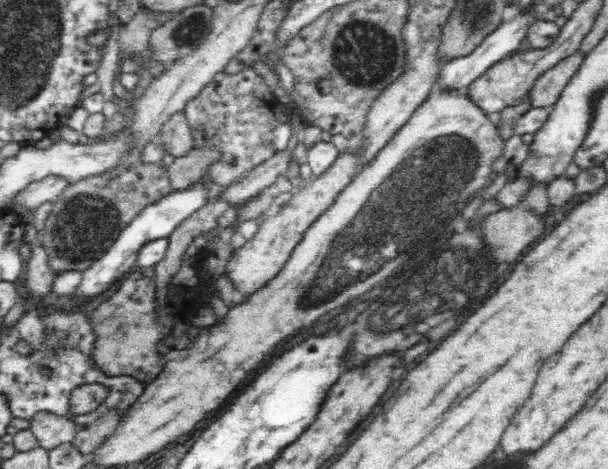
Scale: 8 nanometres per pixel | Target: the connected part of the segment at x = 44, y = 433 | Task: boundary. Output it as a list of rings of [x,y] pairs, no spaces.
[[[47,411],[38,412],[30,420],[29,430],[34,433],[38,446],[52,450],[60,444],[73,442],[80,426],[64,416],[54,415]]]

